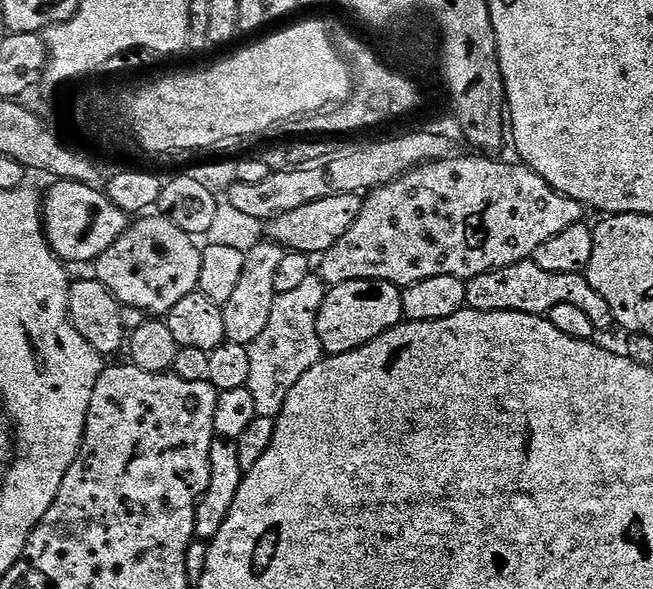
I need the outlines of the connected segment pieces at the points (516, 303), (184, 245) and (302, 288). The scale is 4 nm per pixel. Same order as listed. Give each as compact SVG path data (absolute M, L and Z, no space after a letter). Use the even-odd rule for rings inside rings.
M531 259L473 276L466 283L464 303L479 312L521 312L531 316L544 316L554 310L554 306L569 304L583 310L586 318L594 322L597 333L604 334L617 327L614 314L610 310L610 302L606 302L606 298L602 298L602 294L598 294L598 290L590 286L587 275L578 272L550 274L550 270L542 270L542 266L538 266Z
M148 214L143 218L133 219L122 238L118 238L118 242L110 246L110 250L106 250L94 261L94 276L108 287L110 294L114 294L114 298L119 300L121 305L138 306L153 317L164 318L176 303L186 298L186 294L199 289L201 249L198 244L196 248L196 244L197 241L178 230L174 222L159 214Z
M313 274L303 280L295 290L277 296L274 310L270 310L270 323L254 342L247 345L250 354L250 378L248 389L254 394L254 410L257 416L275 420L290 390L298 378L310 370L325 355L318 338L318 310L324 301L326 285L319 275Z

